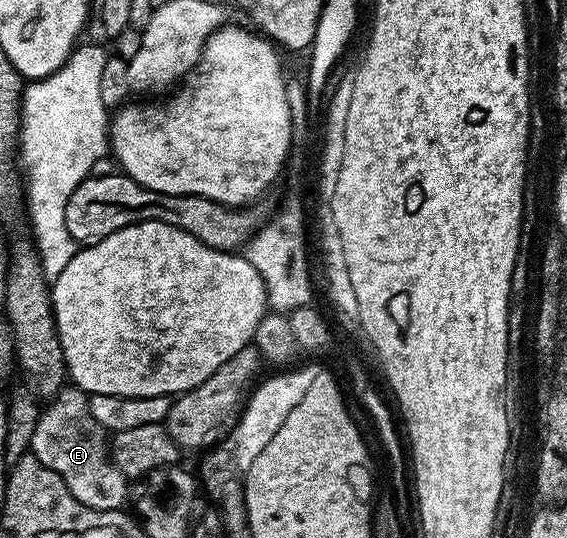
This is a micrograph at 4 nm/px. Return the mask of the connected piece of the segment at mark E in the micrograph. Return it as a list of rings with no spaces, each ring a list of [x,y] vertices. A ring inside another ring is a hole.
[[[64,387],[51,398],[34,427],[30,453],[64,480],[78,503],[94,511],[123,510],[130,497],[130,481],[117,471],[106,452],[106,433],[91,417],[89,398],[75,387]]]

